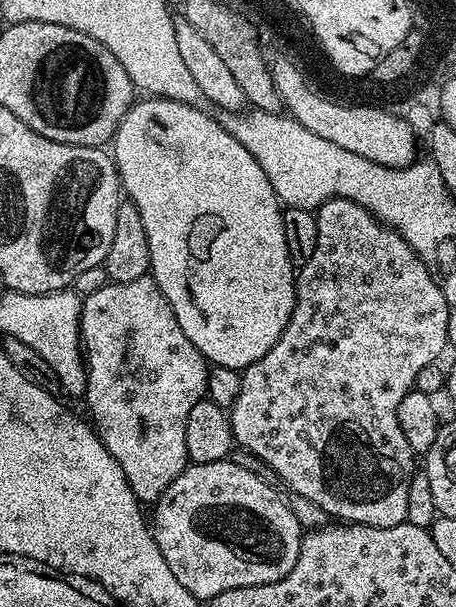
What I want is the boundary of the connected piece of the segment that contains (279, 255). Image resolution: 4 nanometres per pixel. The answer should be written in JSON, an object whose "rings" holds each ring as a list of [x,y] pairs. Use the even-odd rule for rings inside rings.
{"rings":[[[163,96],[135,99],[134,103],[130,105],[128,114],[124,114],[124,118],[114,135],[112,141],[112,159],[118,165],[118,179],[121,187],[124,189],[125,195],[133,200],[134,205],[140,210],[140,218],[144,222],[144,234],[148,234],[148,254],[150,255],[149,275],[153,276],[154,281],[160,286],[164,298],[168,298],[168,306],[172,306],[172,314],[176,314],[176,322],[180,322],[180,330],[184,330],[184,334],[188,334],[188,342],[192,342],[192,346],[196,346],[196,350],[200,350],[200,354],[211,365],[219,368],[236,368],[241,370],[252,366],[252,362],[264,358],[264,354],[268,354],[268,350],[272,350],[272,346],[276,346],[276,342],[280,338],[284,326],[288,326],[288,318],[292,318],[292,310],[294,309],[296,266],[288,258],[288,242],[284,242],[284,222],[282,221],[283,205],[280,203],[277,194],[272,190],[272,182],[268,182],[268,174],[264,174],[264,170],[260,170],[260,162],[256,162],[256,158],[252,158],[252,154],[248,154],[248,150],[244,150],[244,146],[240,146],[240,142],[236,142],[236,138],[232,138],[232,134],[228,134],[217,119],[213,120],[208,113],[201,112],[200,109],[201,107],[193,104],[185,104],[179,100],[166,100]]]}

